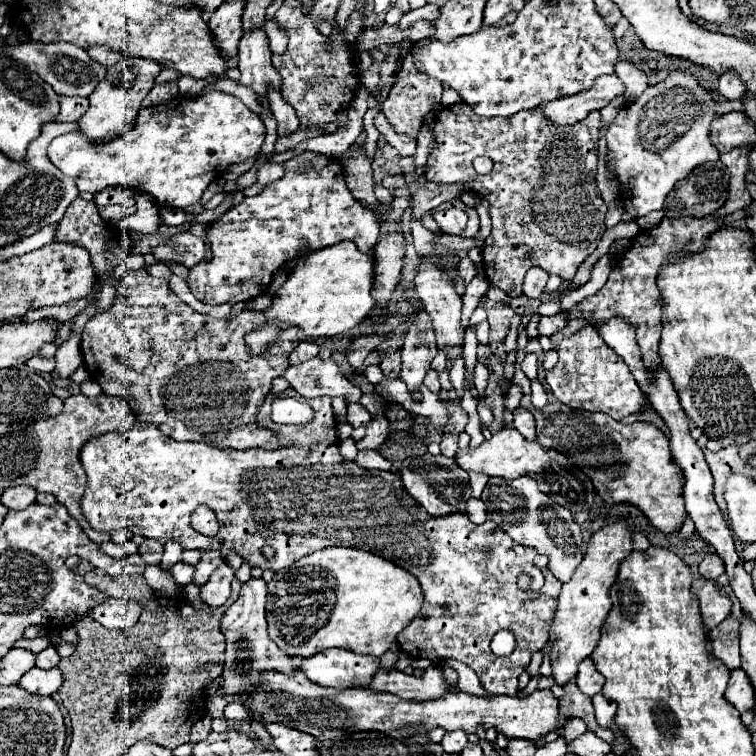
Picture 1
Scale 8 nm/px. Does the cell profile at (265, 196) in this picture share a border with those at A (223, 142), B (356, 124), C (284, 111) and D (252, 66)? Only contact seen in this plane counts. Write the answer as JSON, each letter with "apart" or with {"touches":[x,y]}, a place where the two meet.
{"A":"apart","B":{"touches":[316,152]},"C":"apart","D":"apart"}

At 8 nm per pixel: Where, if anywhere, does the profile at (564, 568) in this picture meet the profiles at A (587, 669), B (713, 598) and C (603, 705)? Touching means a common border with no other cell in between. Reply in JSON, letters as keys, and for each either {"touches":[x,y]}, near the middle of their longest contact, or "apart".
{"A":"apart","B":"apart","C":"apart"}

